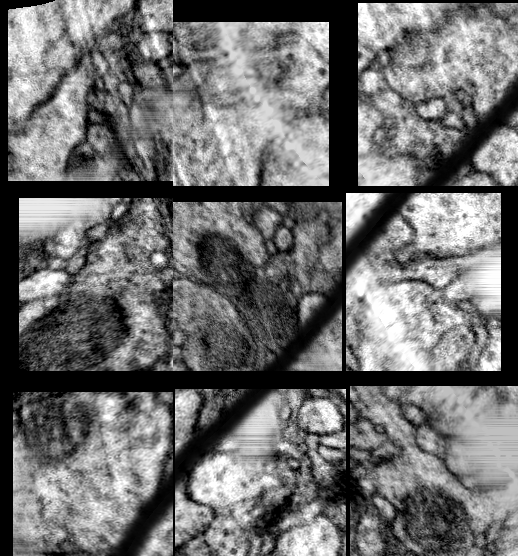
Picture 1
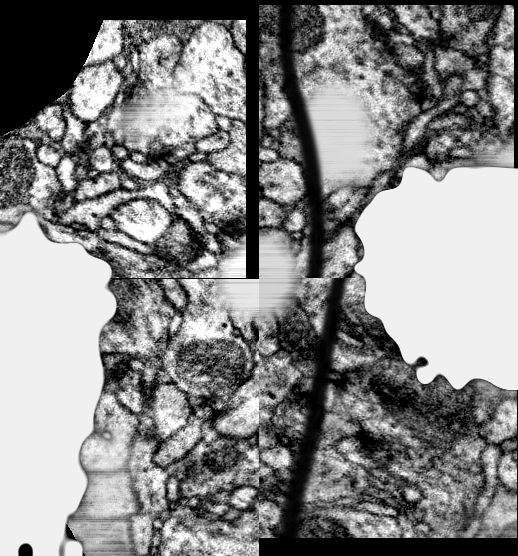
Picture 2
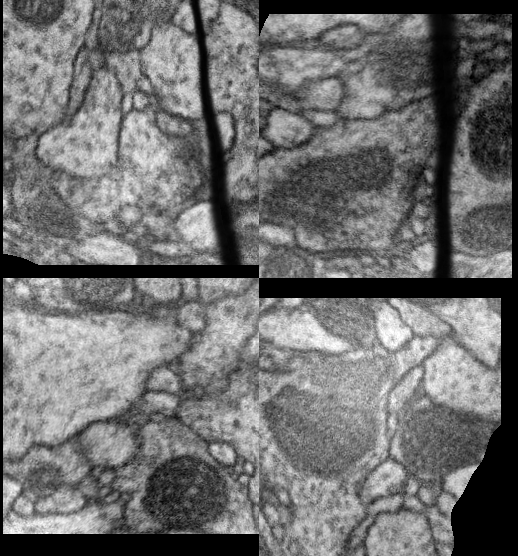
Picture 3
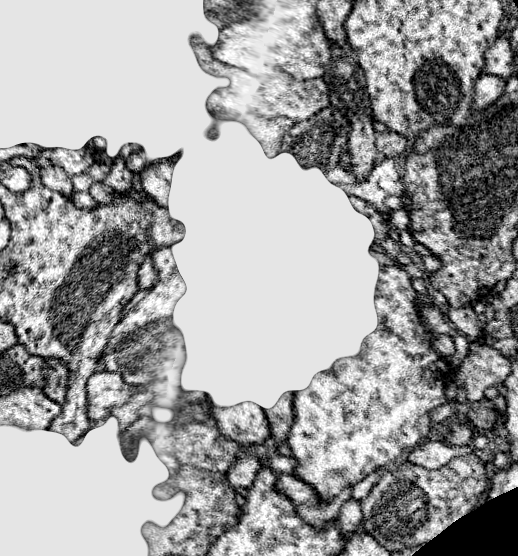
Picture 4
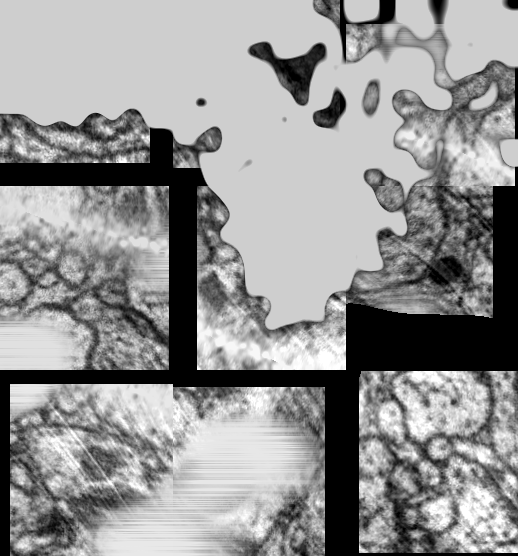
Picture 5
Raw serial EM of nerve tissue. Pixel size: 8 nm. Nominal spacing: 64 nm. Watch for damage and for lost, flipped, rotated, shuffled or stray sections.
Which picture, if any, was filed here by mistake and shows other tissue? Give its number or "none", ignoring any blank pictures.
5

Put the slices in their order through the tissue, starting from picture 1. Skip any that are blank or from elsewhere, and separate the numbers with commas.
1, 2, 4, 3

